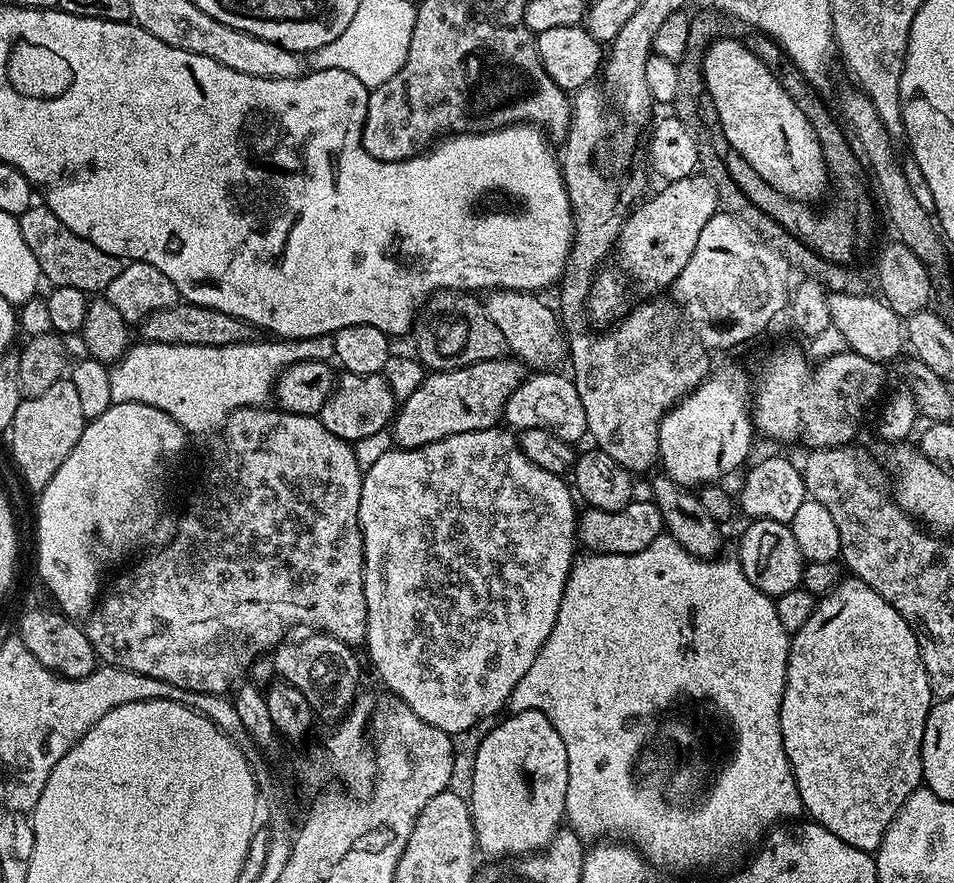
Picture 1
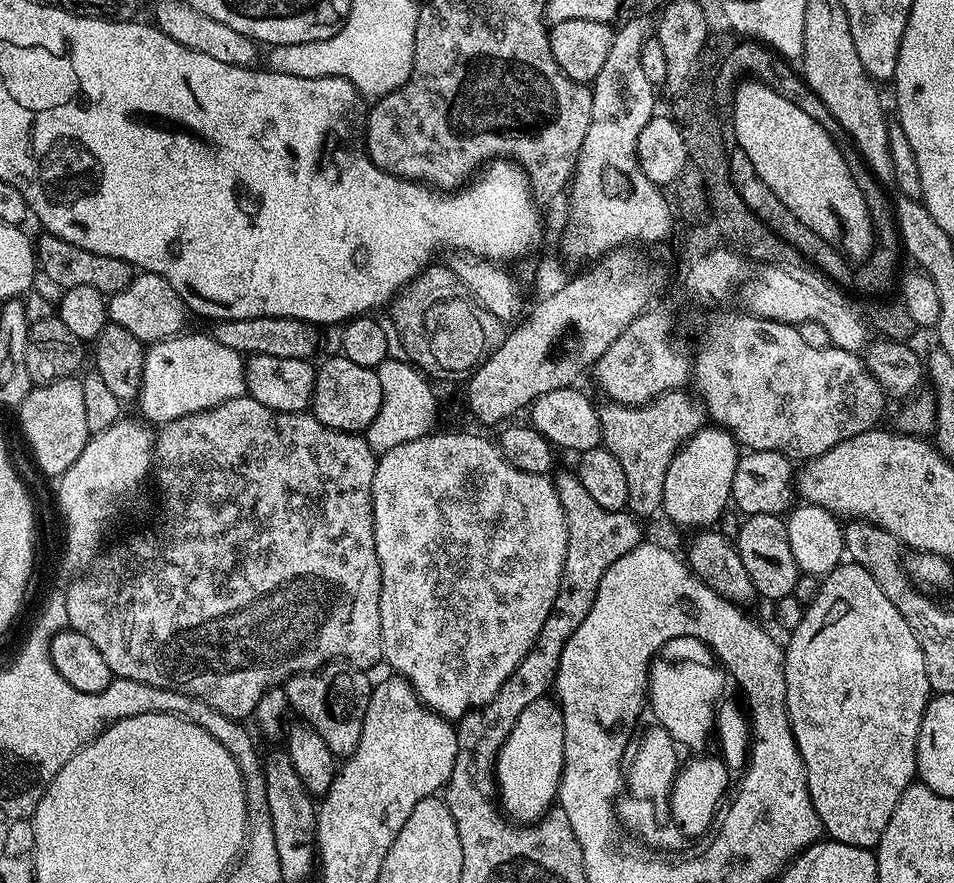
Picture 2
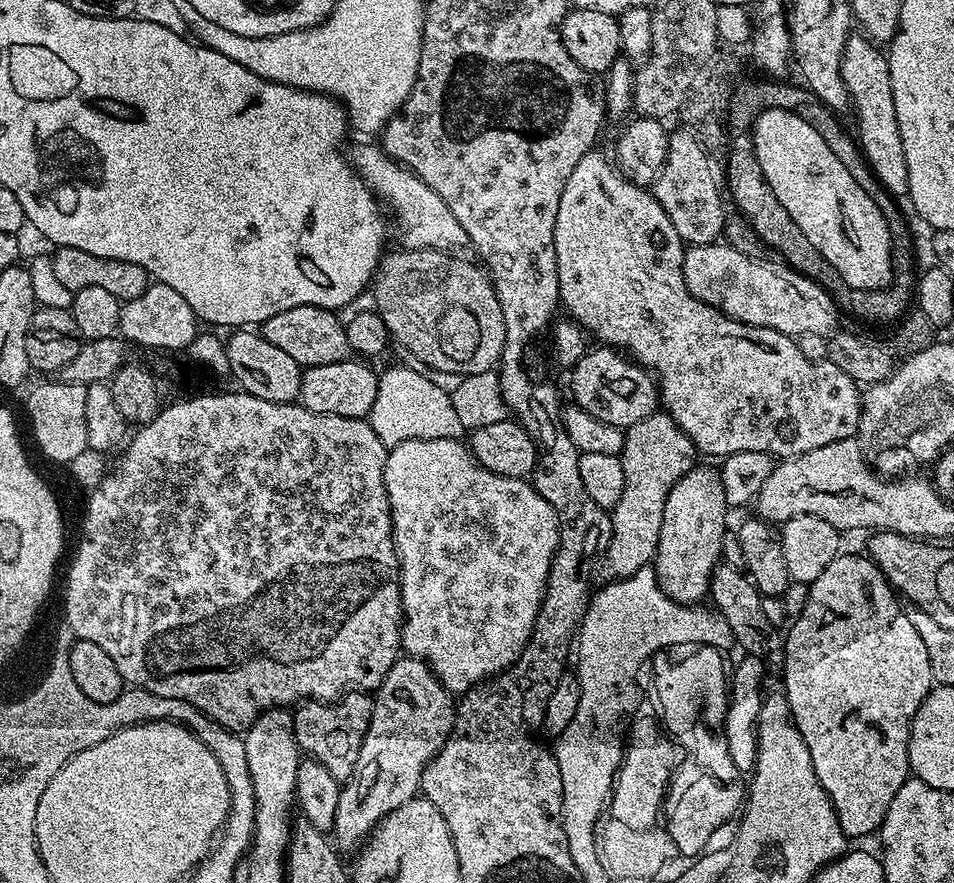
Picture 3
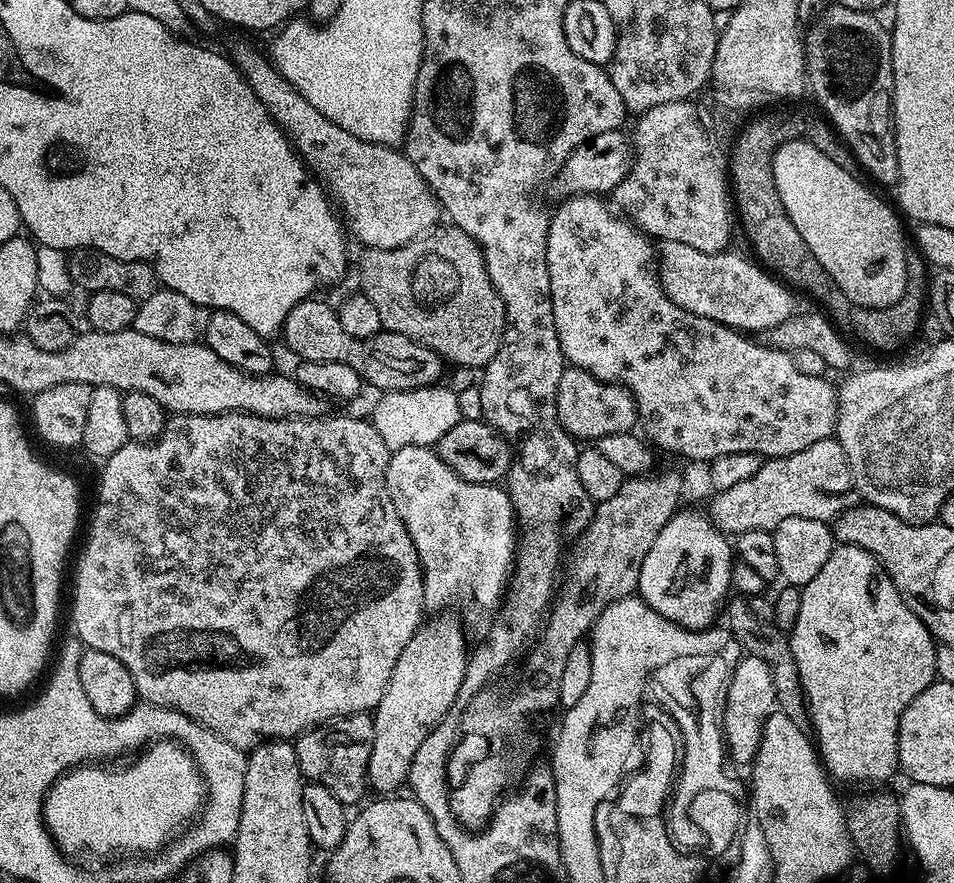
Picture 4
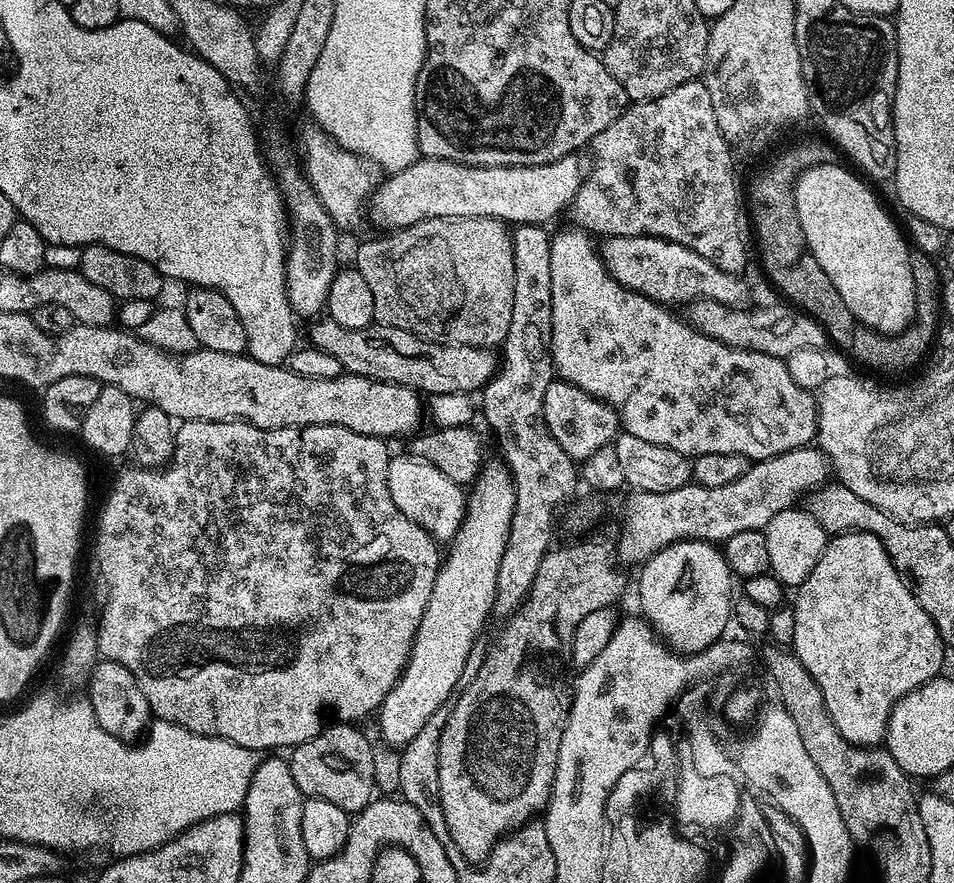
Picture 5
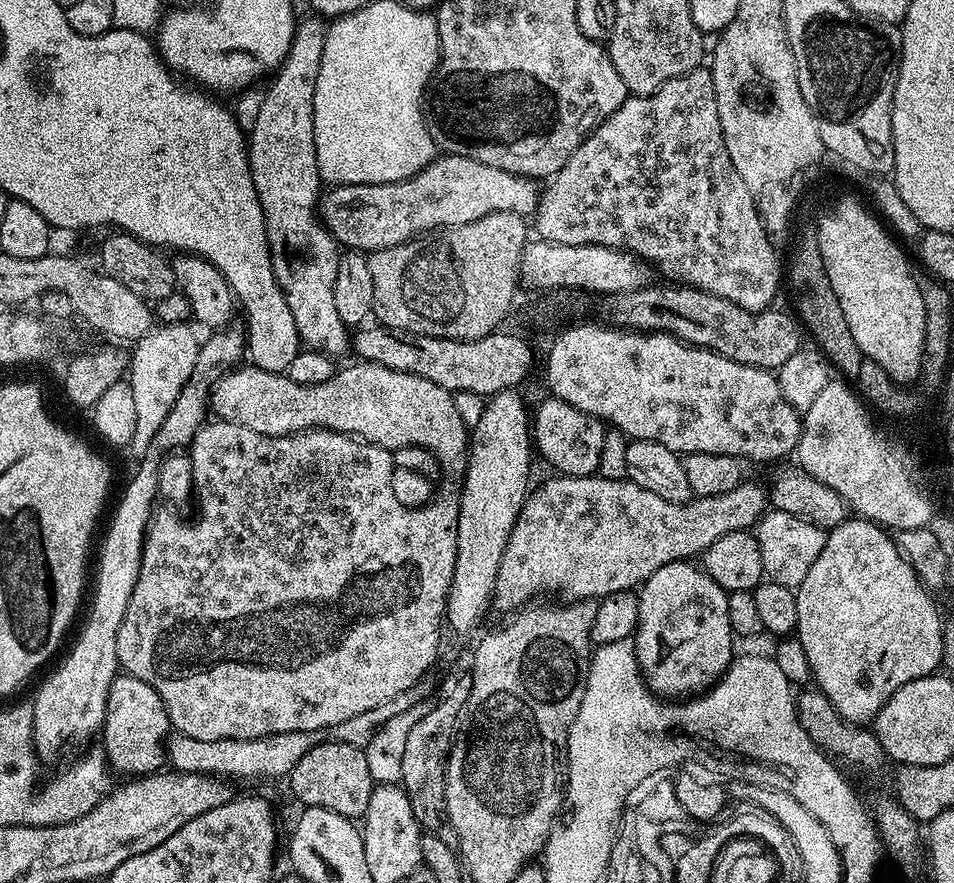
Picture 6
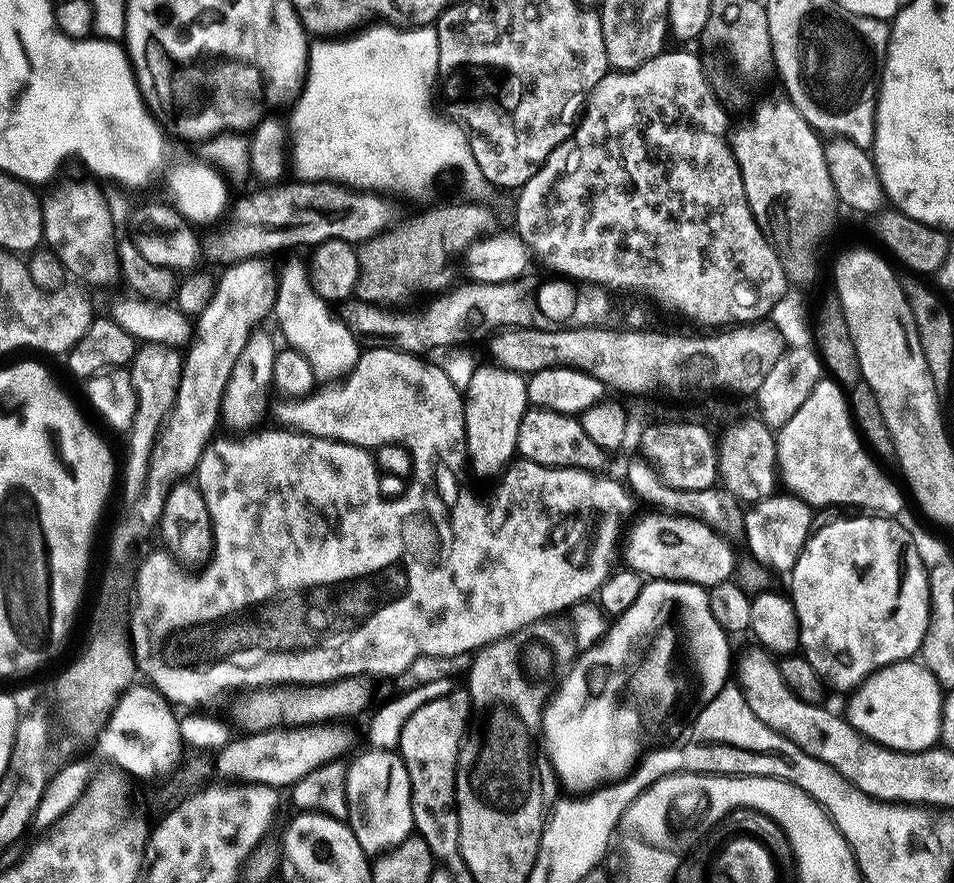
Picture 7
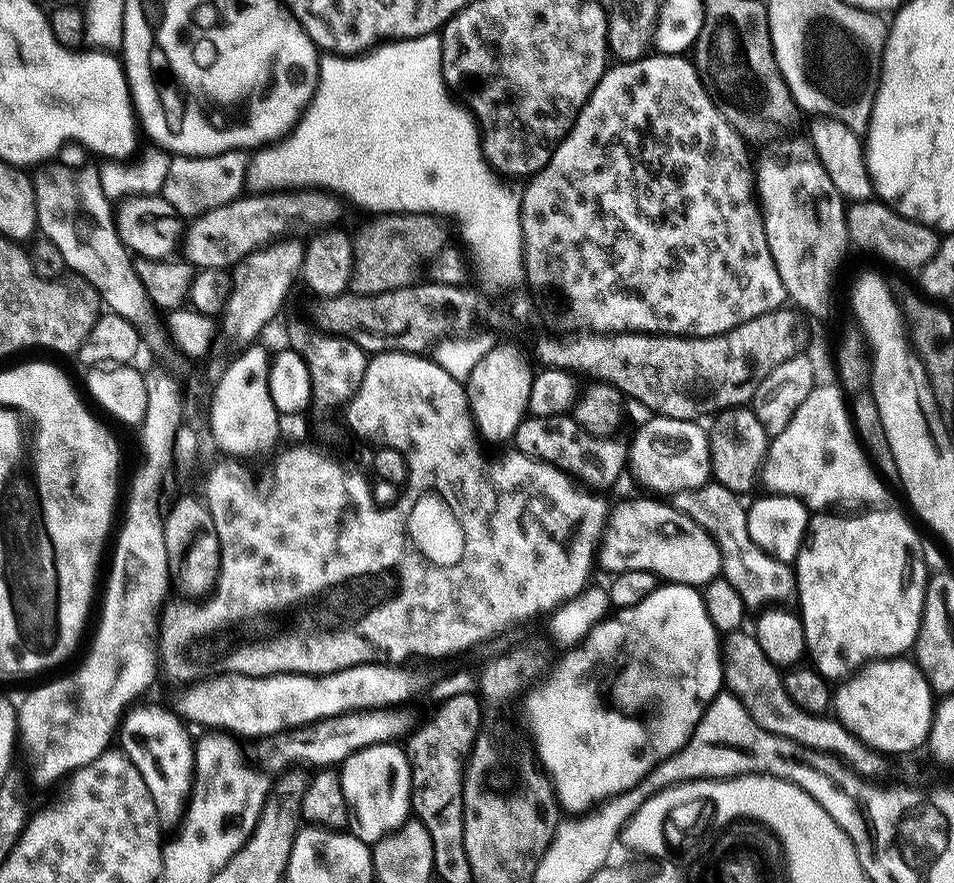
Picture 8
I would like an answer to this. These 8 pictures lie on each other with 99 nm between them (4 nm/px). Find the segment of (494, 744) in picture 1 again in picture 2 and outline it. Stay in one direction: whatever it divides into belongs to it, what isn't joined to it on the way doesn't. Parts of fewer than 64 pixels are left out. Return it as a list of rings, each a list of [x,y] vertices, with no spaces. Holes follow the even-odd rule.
[[[551,695],[538,698],[518,714],[518,722],[510,730],[506,742],[502,742],[496,756],[496,790],[498,804],[507,819],[521,825],[532,826],[543,820],[549,808],[557,803],[560,779],[564,769],[564,715],[559,703]]]

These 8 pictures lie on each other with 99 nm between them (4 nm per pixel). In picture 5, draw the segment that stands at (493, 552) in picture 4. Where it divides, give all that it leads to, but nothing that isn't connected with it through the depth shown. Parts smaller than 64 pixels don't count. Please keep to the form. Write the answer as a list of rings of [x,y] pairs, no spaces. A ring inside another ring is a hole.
[[[401,454],[393,455],[386,470],[386,483],[394,505],[413,520],[422,530],[426,530],[437,542],[451,542],[464,521],[466,492],[461,485],[450,482],[442,470],[434,470],[430,462]],[[445,540],[445,541],[444,541]]]

